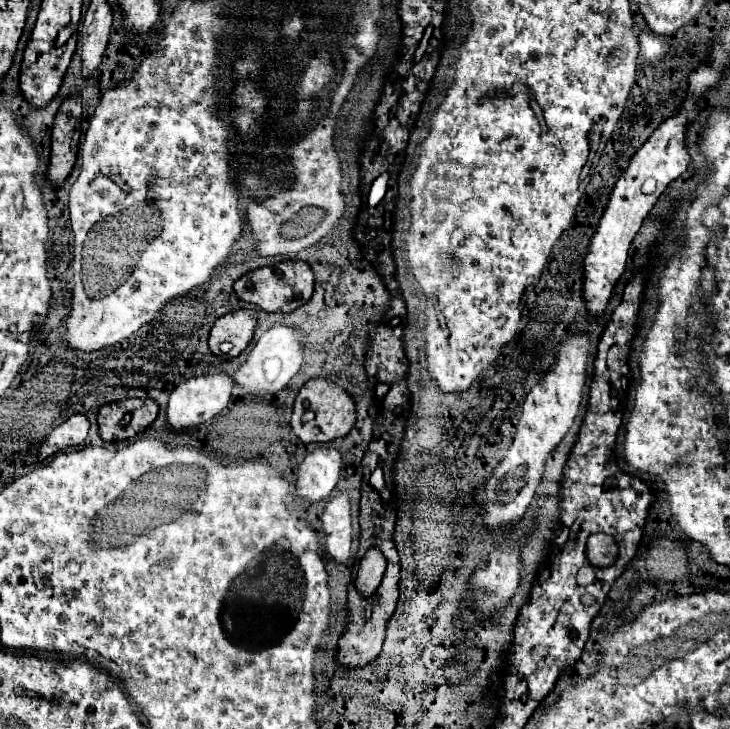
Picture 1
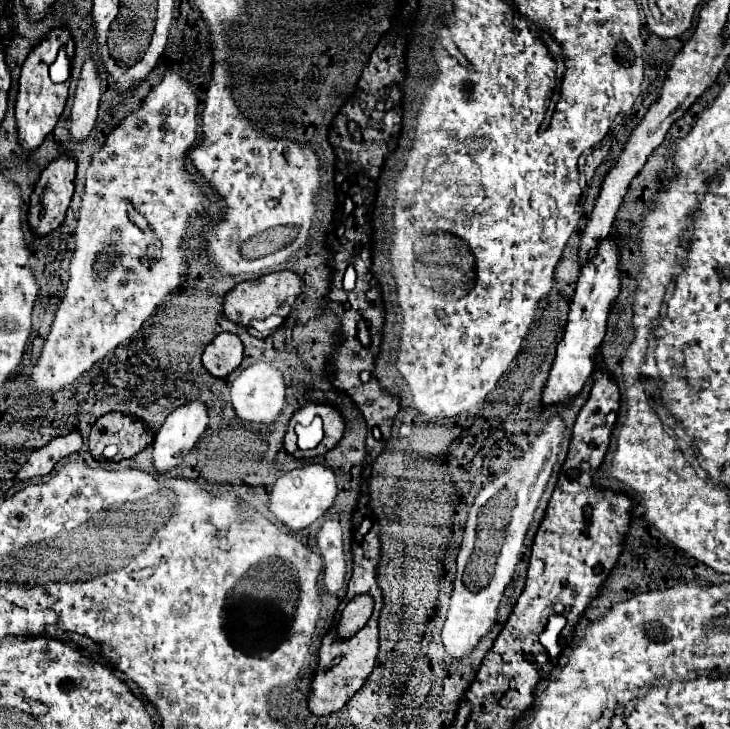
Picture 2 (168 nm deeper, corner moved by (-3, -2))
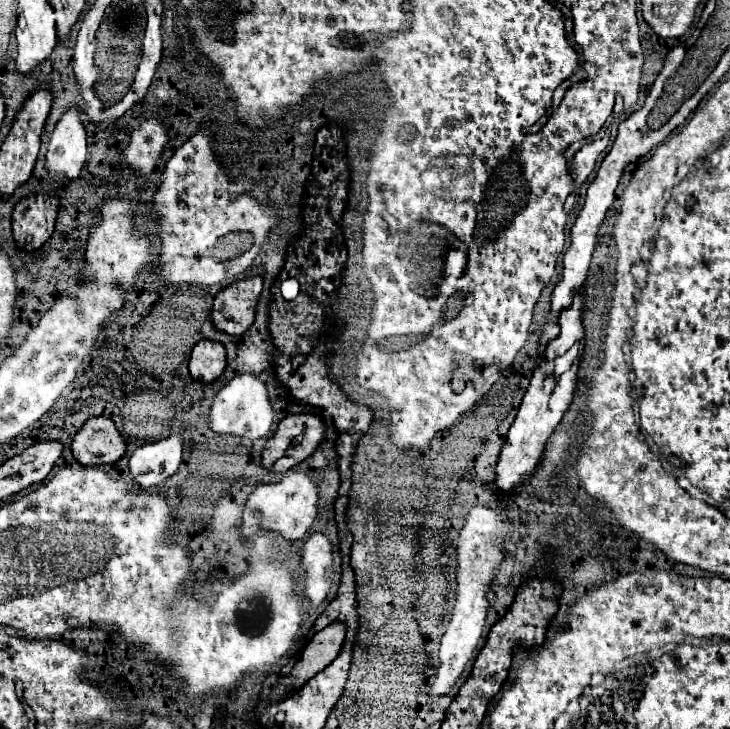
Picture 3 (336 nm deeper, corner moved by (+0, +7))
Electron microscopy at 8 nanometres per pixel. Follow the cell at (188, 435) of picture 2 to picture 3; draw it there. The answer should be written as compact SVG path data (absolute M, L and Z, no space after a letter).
M174 433L170 439L146 443L136 449L128 459L132 481L144 491L160 485L166 477L174 475L182 463L182 433Z

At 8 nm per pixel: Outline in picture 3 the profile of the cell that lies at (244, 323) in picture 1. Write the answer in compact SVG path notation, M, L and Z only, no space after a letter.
M200 341L190 355L190 375L194 381L212 383L222 375L226 367L226 351L220 343L214 341Z

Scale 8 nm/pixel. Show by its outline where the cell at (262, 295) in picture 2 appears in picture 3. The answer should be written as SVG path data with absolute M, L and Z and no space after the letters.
M246 277L216 293L212 325L228 335L242 335L254 321L254 309L262 291L262 277Z

